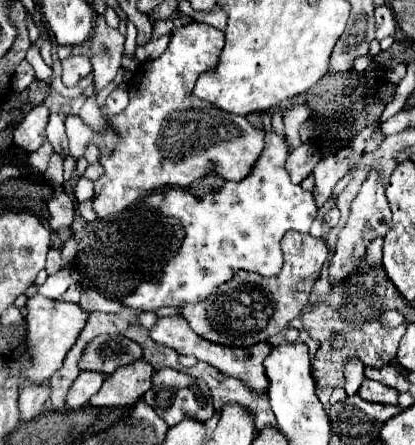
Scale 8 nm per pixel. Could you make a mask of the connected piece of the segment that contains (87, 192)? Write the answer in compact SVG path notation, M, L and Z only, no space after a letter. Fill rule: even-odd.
M81 178L81 180L77 182L77 186L75 186L75 198L77 198L79 202L83 202L83 200L93 200L93 196L95 196L93 182L87 180L87 178Z

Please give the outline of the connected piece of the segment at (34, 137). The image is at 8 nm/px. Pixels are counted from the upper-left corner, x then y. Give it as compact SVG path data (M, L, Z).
M45 104L35 106L31 112L25 114L25 118L19 122L17 130L13 132L13 142L21 146L27 152L37 150L45 140L45 126L49 120L49 110Z

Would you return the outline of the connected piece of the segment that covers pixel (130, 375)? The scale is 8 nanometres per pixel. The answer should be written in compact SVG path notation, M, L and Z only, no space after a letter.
M137 360L137 364L121 368L121 372L113 372L113 376L107 376L101 390L91 396L89 404L95 408L131 406L151 388L151 376L153 366L149 366L149 362L145 360Z

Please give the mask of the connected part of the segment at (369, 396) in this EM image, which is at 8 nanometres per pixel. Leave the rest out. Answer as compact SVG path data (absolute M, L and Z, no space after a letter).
M367 378L363 380L357 394L367 402L381 402L381 404L391 404L391 406L397 406L397 396L399 396L399 392L393 392L393 388L385 384L377 384Z

